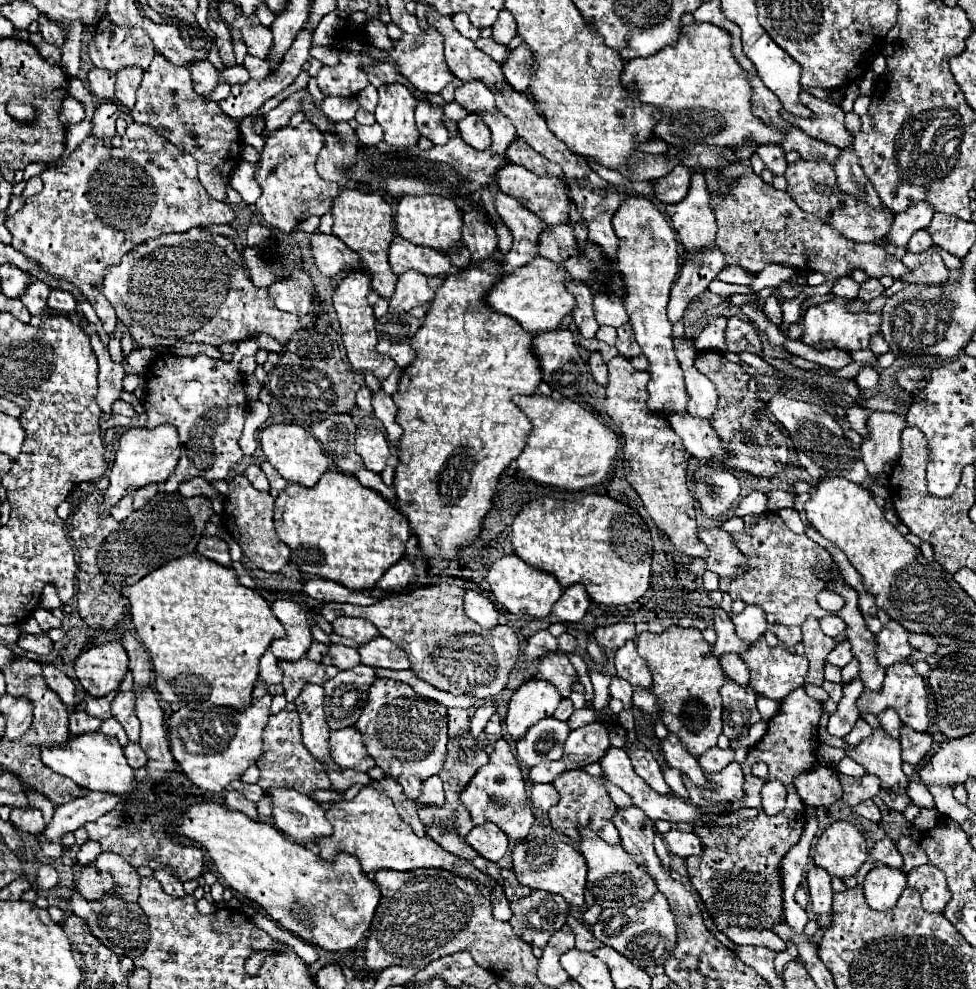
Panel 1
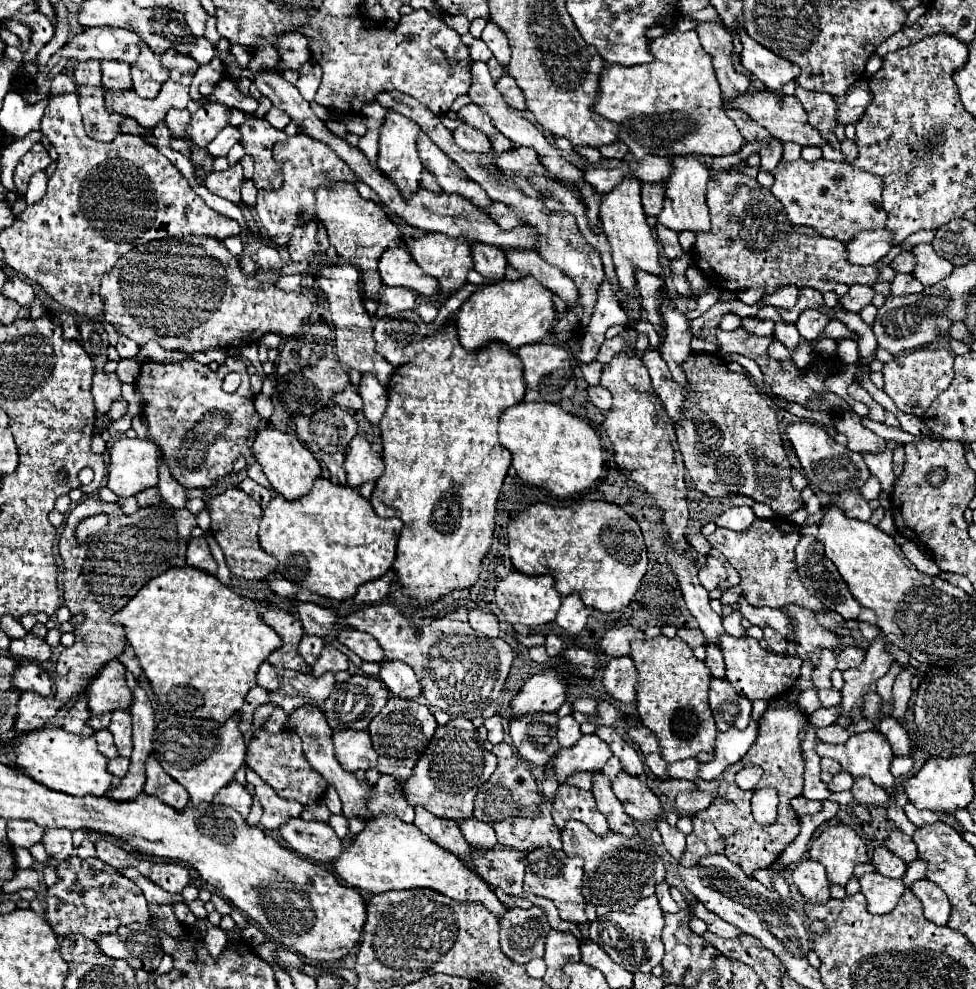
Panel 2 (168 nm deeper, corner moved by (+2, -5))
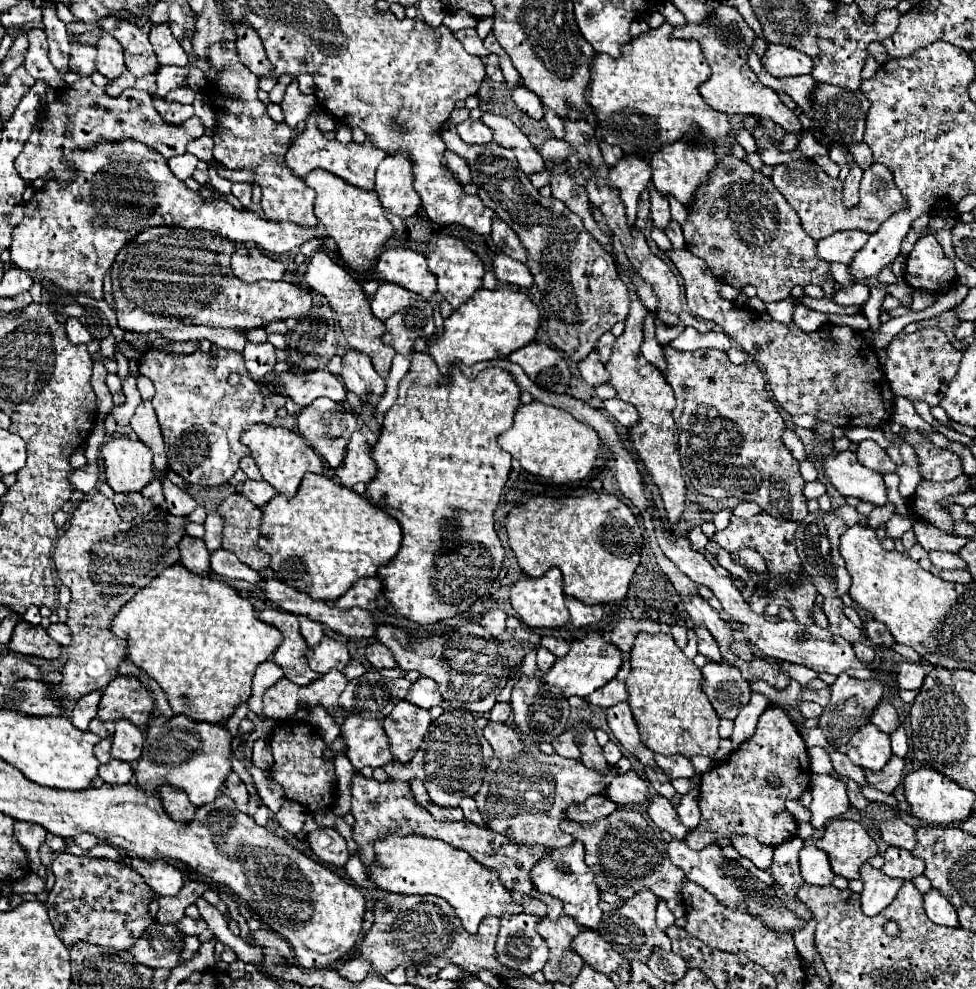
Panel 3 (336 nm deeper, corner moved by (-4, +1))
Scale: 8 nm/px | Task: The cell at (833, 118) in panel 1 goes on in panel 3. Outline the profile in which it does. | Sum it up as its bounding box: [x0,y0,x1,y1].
[673,5,803,133]

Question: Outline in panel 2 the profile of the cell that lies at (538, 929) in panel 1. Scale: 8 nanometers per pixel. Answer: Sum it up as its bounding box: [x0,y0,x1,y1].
[499,907,551,965]

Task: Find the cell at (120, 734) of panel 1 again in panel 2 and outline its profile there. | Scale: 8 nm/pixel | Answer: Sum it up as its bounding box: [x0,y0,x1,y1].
[95,729,117,759]

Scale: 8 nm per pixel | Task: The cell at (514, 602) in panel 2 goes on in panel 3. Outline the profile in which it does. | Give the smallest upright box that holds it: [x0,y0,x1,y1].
[511,569,569,627]

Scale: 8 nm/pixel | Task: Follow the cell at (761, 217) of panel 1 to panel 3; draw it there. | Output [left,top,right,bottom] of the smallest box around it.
[683,155,833,303]

